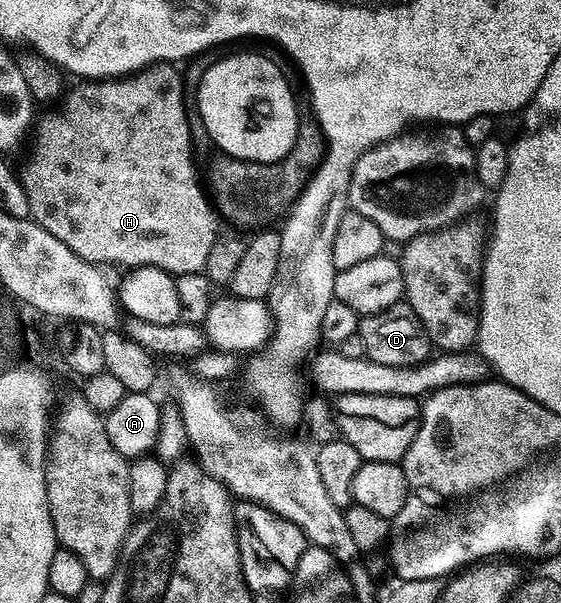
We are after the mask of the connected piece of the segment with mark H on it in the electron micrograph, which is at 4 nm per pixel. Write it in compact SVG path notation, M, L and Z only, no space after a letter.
M162 62L151 64L149 67L133 73L132 76L77 82L73 89L70 87L64 93L63 99L60 101L61 109L58 112L49 112L42 120L40 117L36 121L37 144L30 146L29 157L26 158L25 165L19 168L21 185L27 194L29 203L29 216L88 263L98 266L129 264L125 266L130 269L161 268L164 272L178 277L188 272L201 272L207 262L207 254L211 251L211 246L215 246L215 242L219 239L218 213L215 211L202 181L201 184L197 181L197 168L193 165L193 144L189 141L189 116L185 113L185 88L181 85L180 74L173 68L176 67L172 63Z

